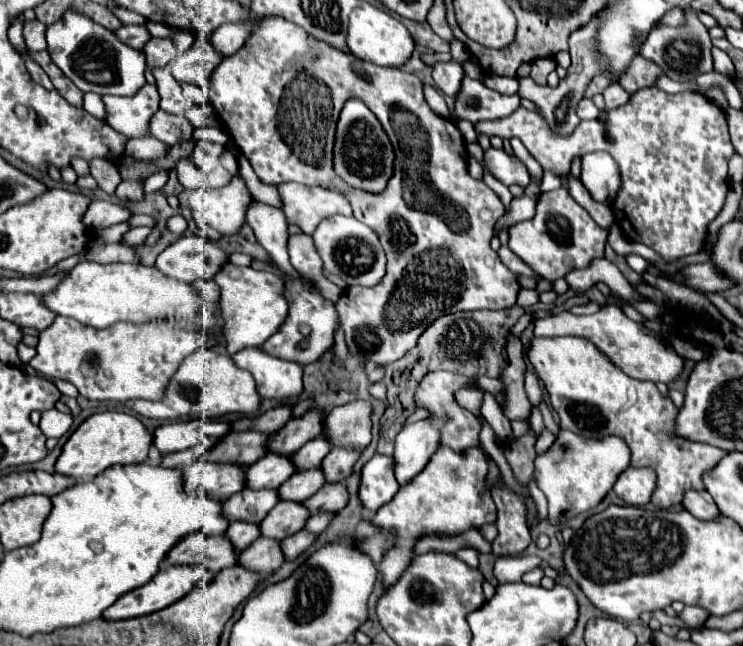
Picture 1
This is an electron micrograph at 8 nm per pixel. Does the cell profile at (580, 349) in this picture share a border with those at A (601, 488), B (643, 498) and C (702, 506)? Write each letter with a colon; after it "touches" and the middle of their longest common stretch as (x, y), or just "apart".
A: touches (601, 439)
B: touches (654, 475)
C: touches (689, 490)

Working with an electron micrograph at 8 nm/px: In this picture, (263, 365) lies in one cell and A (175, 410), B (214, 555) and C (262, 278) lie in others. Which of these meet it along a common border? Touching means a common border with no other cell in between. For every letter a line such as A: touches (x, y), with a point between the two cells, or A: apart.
A: touches (250, 375)
B: apart
C: touches (246, 347)

